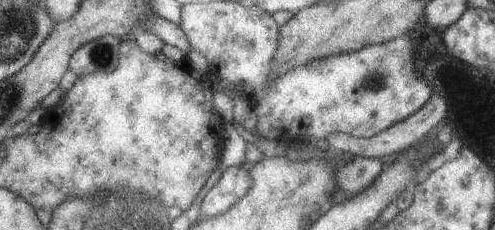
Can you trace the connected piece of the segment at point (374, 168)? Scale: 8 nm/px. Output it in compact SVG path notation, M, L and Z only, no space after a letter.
M372 158L369 161L358 161L351 168L340 166L336 169L337 185L347 193L348 196L356 196L369 188L383 173L383 163L378 158Z

